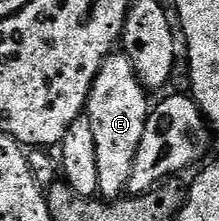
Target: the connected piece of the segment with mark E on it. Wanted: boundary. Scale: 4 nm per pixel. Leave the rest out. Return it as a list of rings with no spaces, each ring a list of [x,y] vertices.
[[[114,52],[103,64],[99,76],[93,81],[89,93],[87,116],[95,132],[95,153],[99,159],[99,194],[105,200],[117,200],[129,189],[133,175],[135,152],[143,140],[143,128],[149,119],[150,95],[135,76],[129,55]]]

